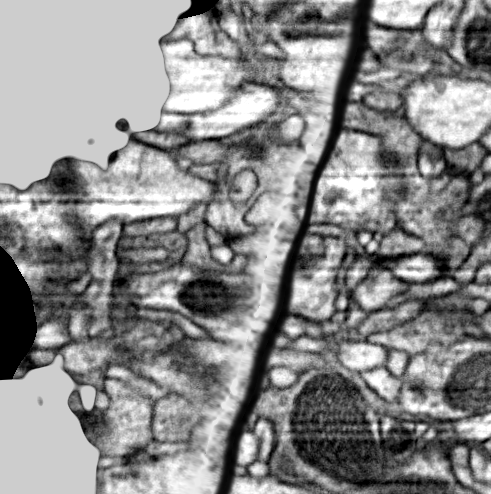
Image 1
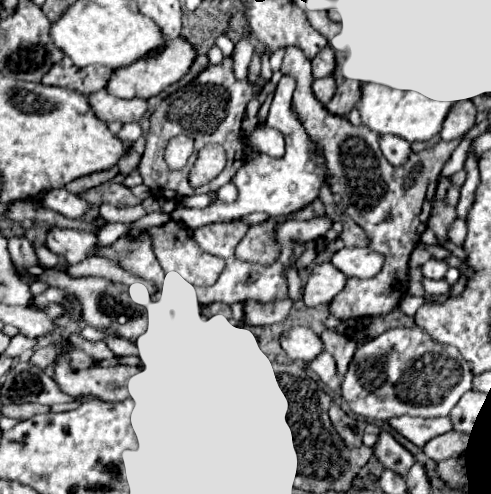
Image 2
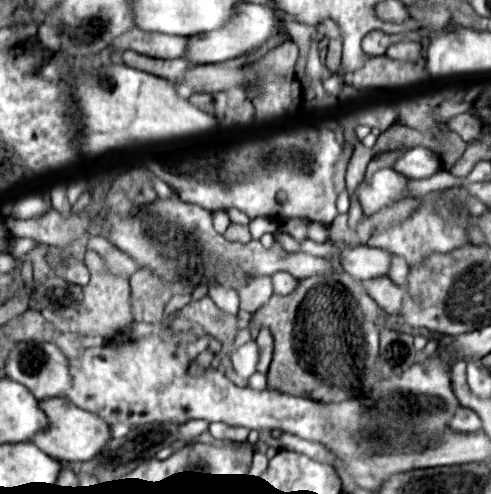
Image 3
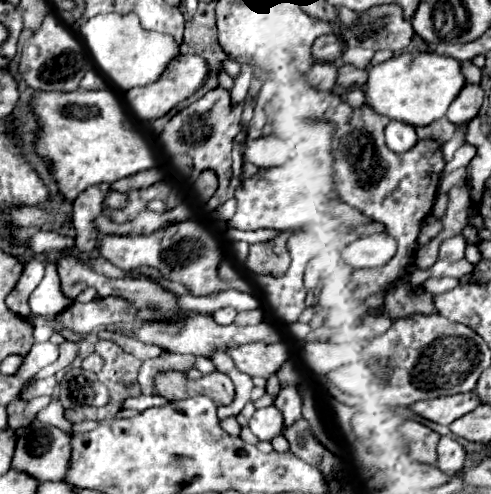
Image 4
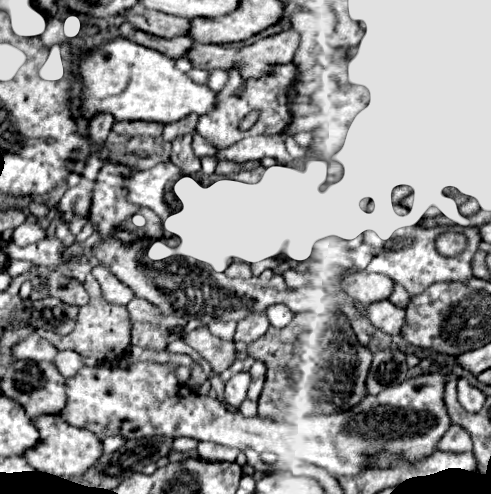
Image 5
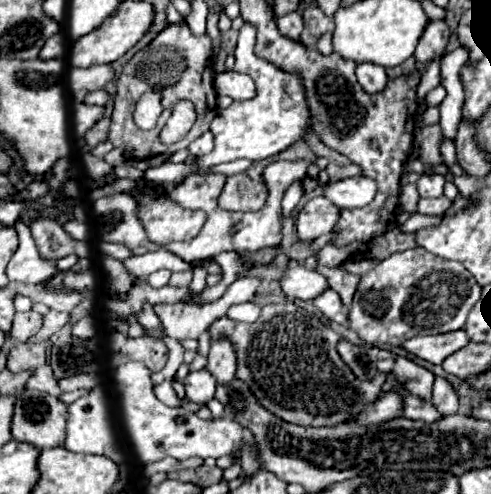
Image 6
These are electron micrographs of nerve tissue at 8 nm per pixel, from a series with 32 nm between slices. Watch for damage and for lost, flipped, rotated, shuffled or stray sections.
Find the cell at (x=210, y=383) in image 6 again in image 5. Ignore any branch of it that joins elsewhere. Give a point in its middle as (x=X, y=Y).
(x=237, y=388)

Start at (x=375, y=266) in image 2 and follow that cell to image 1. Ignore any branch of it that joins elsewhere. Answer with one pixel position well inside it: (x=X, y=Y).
(x=419, y=268)

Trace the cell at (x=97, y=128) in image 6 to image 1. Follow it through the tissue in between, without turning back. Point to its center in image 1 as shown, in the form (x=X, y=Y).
(x=191, y=218)

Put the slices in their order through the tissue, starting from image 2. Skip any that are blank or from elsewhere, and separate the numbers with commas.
2, 6, 4, 1, 3, 5

